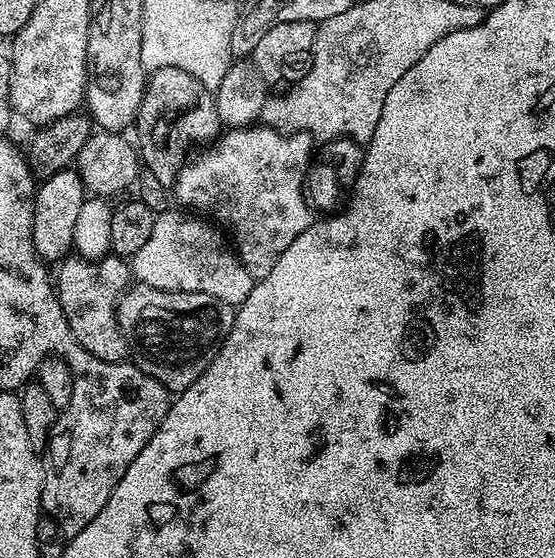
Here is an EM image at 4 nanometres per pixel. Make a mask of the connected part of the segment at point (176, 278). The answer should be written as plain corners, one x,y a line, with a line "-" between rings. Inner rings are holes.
168,209
156,216
148,242
130,258
132,278
138,284
158,290
209,294
233,307
239,306
249,297
255,278
239,261
238,254
234,253
214,224
194,214
176,210

